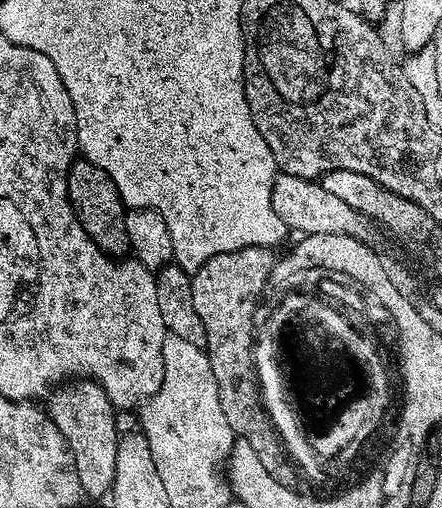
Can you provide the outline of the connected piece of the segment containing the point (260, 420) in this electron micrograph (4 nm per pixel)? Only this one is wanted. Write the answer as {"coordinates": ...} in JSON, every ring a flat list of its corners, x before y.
{"coordinates":[[263,246,216,254,204,266,200,266,200,270,193,273,190,280,193,305,207,331,204,351,216,378,224,418,228,418,228,426,232,426,235,437,249,442,256,454,260,454,260,462,264,462,268,474,272,474,280,486,292,488,299,483,300,468,287,452,282,437,270,421,262,403,262,390,254,365,254,311,258,308,258,300,263,299,262,291,276,259,275,253,270,252,273,251]]}

